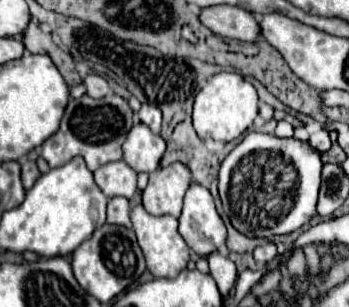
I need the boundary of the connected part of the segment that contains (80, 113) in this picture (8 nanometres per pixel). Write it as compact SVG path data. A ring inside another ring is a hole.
M84 95L80 99L70 99L60 129L42 145L42 157L48 161L50 167L60 167L76 155L82 155L90 171L96 171L110 161L120 161L122 145L128 131L132 129L132 115L134 113L128 107L128 101L120 95L106 95L102 99L92 99Z

